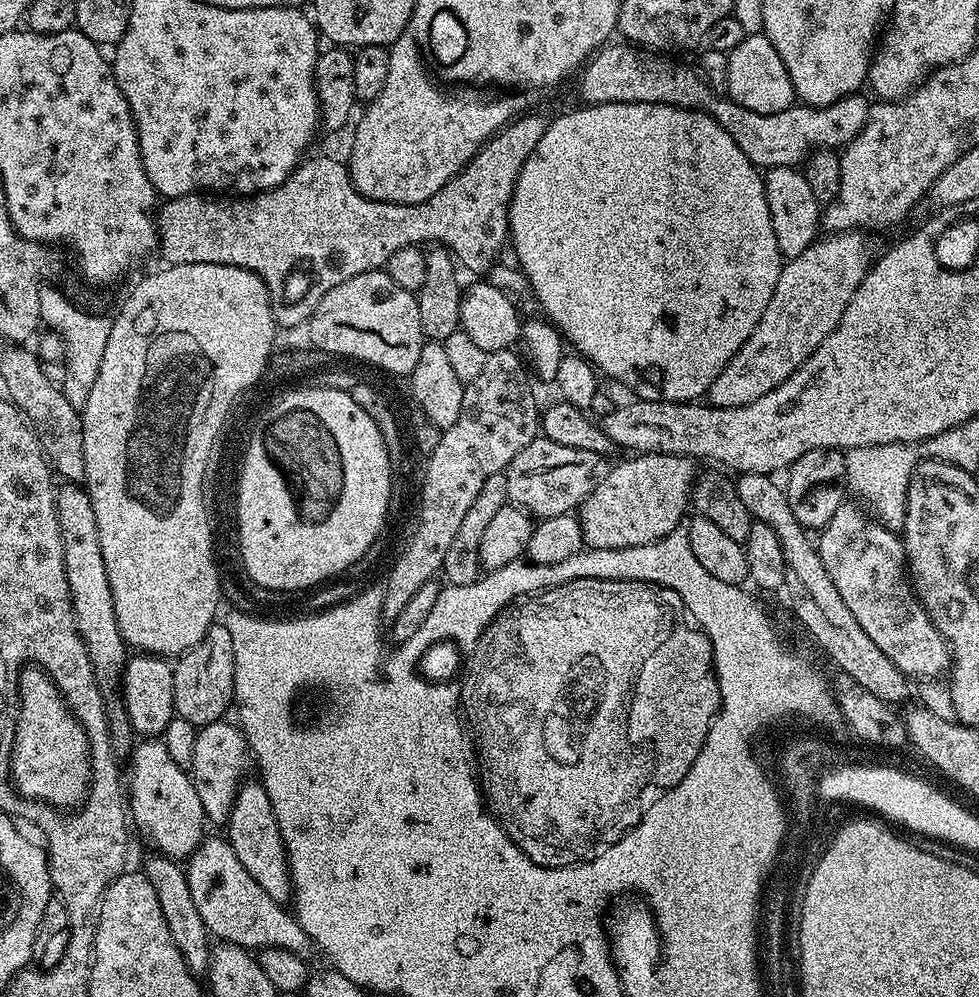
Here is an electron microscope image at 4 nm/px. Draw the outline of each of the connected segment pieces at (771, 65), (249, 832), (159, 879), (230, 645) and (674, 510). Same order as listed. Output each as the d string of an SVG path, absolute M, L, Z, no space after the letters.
M748 34L728 53L726 95L728 99L738 102L738 106L754 110L754 114L778 114L793 107L797 99L796 91L790 82L790 74L786 74L782 58L778 58L778 50L774 50L768 36Z
M256 778L250 780L241 783L240 789L236 791L236 797L226 821L226 829L228 828L226 839L234 850L234 854L238 854L238 862L242 862L242 866L246 866L250 878L254 878L258 882L258 886L262 886L262 890L266 890L266 894L270 894L270 898L274 898L274 902L287 905L293 899L292 875L288 873L288 851L284 849L284 839L280 833L278 818L274 814L272 803L263 783Z
M152 854L152 857L142 865L142 871L150 886L154 886L154 894L158 894L158 906L162 906L162 918L166 918L166 930L170 930L174 946L178 946L182 958L188 963L189 970L197 974L203 973L209 967L212 949L206 922L202 922L194 897L190 895L187 871L177 861L159 854Z
M223 622L213 623L208 633L175 661L172 673L174 706L179 719L195 724L197 729L225 719L224 711L233 707L236 695L234 642L230 638L230 630L226 630Z
M645 452L628 459L632 460L613 463L579 506L580 529L588 548L614 550L658 542L670 530L681 527L684 511L689 511L690 493L698 476L693 457Z

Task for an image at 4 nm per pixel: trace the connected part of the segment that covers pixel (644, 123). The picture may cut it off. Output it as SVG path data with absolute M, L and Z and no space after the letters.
M614 102L613 104L589 104L579 107L573 112L564 112L560 117L557 115L553 119L549 129L542 136L542 140L526 158L525 165L522 166L518 174L512 200L509 202L508 231L511 247L515 248L520 259L519 269L526 274L528 287L532 289L535 303L537 305L540 303L541 310L552 319L553 326L576 347L573 349L579 355L586 360L591 360L593 368L599 370L603 375L605 372L609 381L622 382L641 400L669 400L679 404L699 401L707 393L714 378L718 378L718 374L722 374L726 362L730 362L730 358L734 358L734 354L738 354L742 342L746 342L746 338L750 338L750 334L754 334L754 326L758 326L766 306L770 306L770 294L774 294L774 286L778 286L782 257L778 250L778 238L774 238L774 222L770 222L770 206L766 206L766 190L761 169L752 164L750 158L746 158L746 154L742 154L742 150L738 150L738 142L734 142L734 138L730 138L727 130L718 126L718 122L713 116L707 116L706 113L698 112L695 108L675 108L669 104L647 104L646 102L637 104Z

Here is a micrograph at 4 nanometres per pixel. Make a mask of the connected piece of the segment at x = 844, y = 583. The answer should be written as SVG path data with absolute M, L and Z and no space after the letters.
M852 502L844 503L838 514L834 514L828 525L818 532L820 557L834 586L838 586L838 594L842 594L842 602L846 602L850 614L858 618L858 626L862 626L862 630L870 634L870 642L874 642L874 646L878 646L878 650L882 650L882 654L886 654L886 658L890 658L890 662L894 662L894 666L898 666L898 670L902 670L905 676L943 677L950 668L948 644L942 638L942 634L938 634L934 622L930 622L926 610L920 604L920 599L912 591L903 539L893 529L869 515L863 507L860 509L855 506L860 507Z

